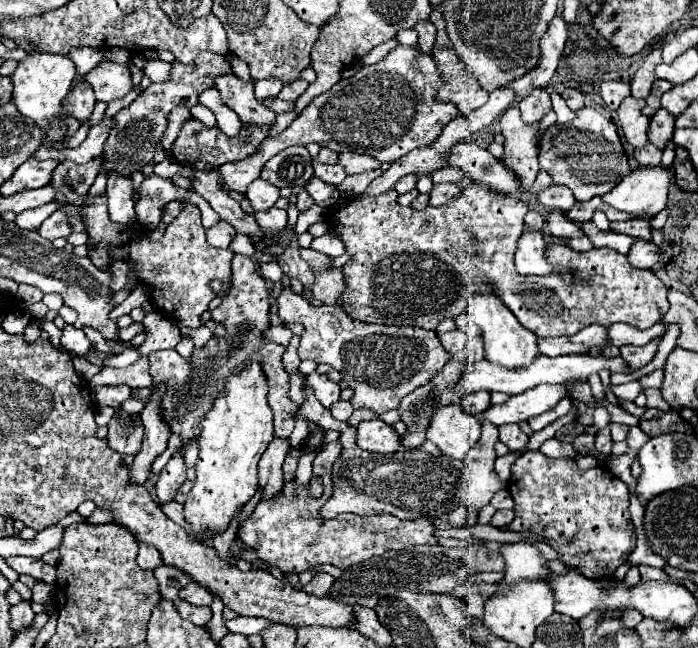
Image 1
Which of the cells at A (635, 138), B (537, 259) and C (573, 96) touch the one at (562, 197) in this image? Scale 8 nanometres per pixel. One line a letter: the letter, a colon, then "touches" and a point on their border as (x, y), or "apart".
A: apart
B: apart
C: apart

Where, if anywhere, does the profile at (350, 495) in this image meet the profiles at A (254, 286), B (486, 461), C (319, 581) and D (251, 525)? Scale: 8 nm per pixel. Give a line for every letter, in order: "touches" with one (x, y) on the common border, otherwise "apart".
A: touches (293, 429)
B: touches (467, 480)
C: apart
D: touches (356, 513)

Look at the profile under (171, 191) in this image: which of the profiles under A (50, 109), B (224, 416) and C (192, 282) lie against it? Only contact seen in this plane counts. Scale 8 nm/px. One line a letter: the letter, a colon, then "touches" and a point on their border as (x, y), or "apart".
A: apart
B: apart
C: touches (197, 208)

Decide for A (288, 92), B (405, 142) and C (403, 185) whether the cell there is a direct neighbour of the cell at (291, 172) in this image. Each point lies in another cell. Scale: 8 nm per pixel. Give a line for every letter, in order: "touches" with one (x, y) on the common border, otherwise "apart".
A: apart
B: touches (277, 154)
C: apart

